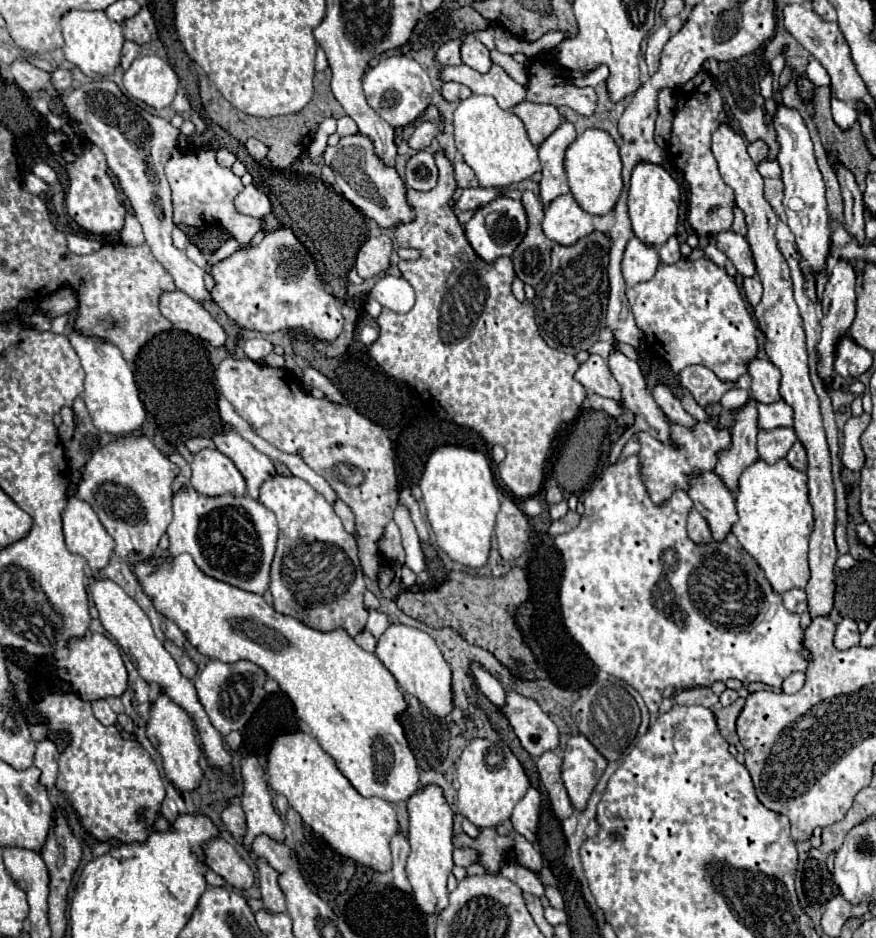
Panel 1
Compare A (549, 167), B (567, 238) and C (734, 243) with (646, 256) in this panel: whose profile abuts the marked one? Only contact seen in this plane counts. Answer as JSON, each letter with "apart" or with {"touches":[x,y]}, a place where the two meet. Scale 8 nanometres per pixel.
{"A":"apart","B":"apart","C":"apart"}

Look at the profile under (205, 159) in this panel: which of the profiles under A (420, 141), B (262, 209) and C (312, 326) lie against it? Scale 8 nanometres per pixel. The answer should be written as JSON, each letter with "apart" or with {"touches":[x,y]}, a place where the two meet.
{"A":"apart","B":{"touches":[244,213]},"C":{"touches":[274,229]}}

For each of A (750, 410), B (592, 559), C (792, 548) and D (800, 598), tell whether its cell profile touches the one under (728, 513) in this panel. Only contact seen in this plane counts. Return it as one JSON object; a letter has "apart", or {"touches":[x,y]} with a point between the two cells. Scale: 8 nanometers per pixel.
{"A":{"touches":[723,481]},"B":{"touches":[690,498]},"C":{"touches":[736,511]},"D":"apart"}

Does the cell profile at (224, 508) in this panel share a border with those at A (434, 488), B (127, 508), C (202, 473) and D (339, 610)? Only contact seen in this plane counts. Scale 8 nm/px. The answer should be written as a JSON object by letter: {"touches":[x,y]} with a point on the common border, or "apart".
{"A":"apart","B":{"touches":[172,513]},"C":{"touches":[215,495]},"D":{"touches":[276,539]}}

